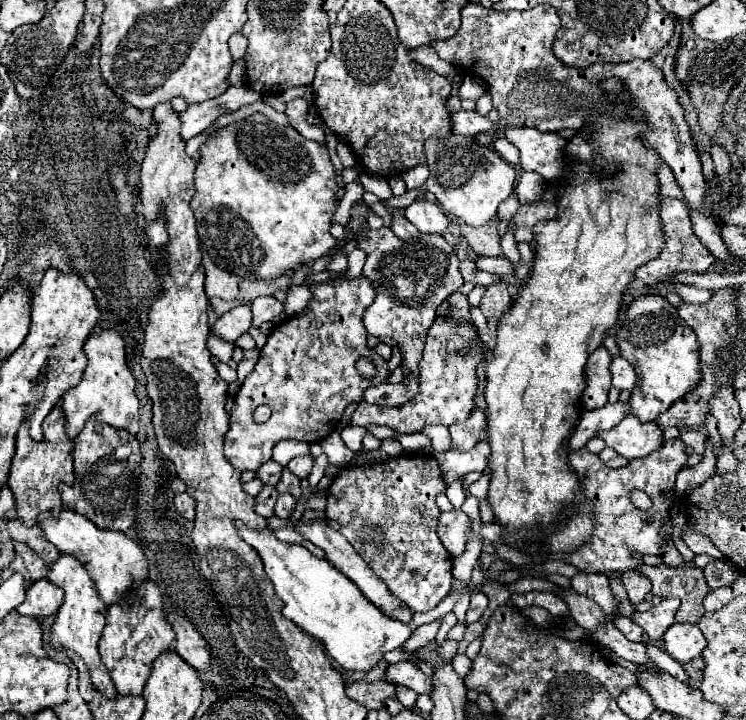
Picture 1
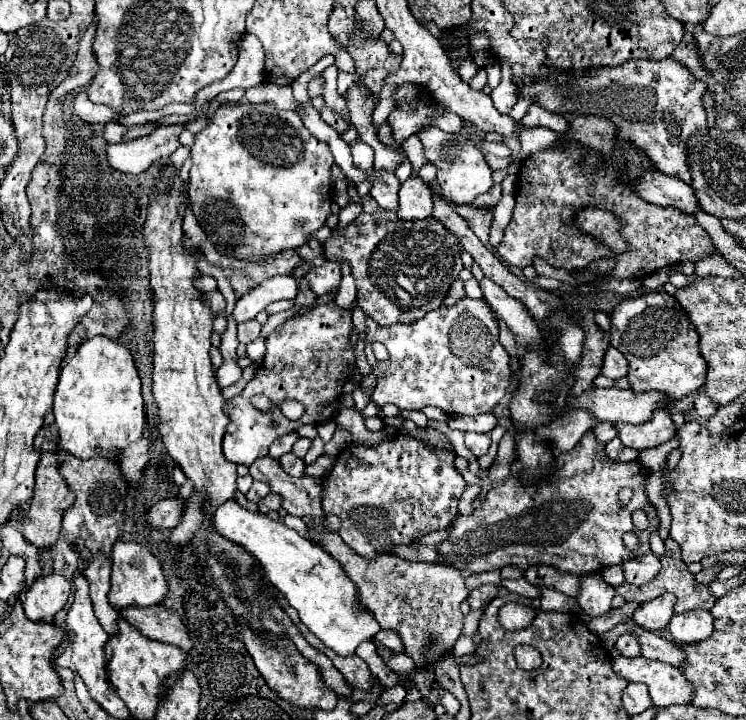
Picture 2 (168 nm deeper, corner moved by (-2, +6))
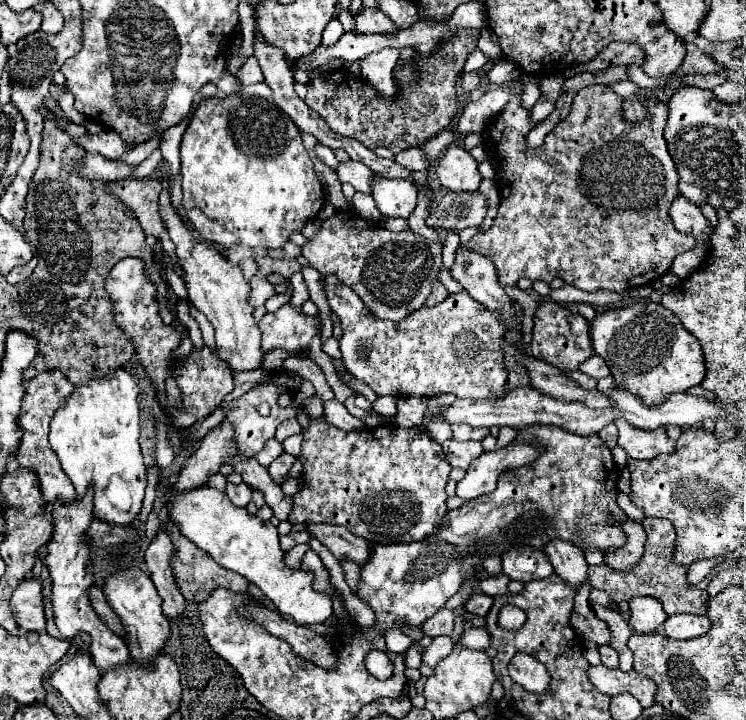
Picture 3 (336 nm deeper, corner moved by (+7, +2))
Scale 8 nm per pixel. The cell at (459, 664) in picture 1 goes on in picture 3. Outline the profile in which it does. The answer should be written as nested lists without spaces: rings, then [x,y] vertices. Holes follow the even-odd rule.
[[[470,628],[458,638],[458,644],[464,644],[466,648],[478,648],[478,650],[484,650],[484,642],[490,642],[488,632],[484,628]]]

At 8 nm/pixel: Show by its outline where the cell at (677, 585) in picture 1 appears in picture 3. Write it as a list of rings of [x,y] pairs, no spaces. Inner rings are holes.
[[[648,518],[648,520],[644,520],[642,526],[648,532],[648,538],[646,538],[644,556],[638,562],[638,566],[634,566],[634,570],[630,570],[630,572],[614,572],[606,564],[590,566],[590,572],[588,572],[590,584],[598,590],[608,592],[614,598],[614,602],[624,602],[624,600],[628,602],[634,596],[652,596],[664,604],[664,612],[668,616],[680,614],[680,612],[704,616],[708,610],[710,596],[704,590],[690,586],[686,582],[686,568],[676,566],[672,562],[672,550],[674,550],[674,540],[676,540],[676,530],[672,528],[672,522],[664,520],[664,518]]]

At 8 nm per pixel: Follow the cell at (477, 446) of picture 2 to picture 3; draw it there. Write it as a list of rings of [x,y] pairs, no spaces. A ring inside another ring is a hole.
[[[450,438],[450,440],[446,440],[444,444],[442,444],[442,448],[444,448],[444,454],[446,454],[446,458],[448,458],[448,462],[452,464],[452,466],[458,466],[458,468],[468,468],[470,466],[470,462],[472,460],[476,460],[484,450],[482,450],[482,446],[480,446],[480,442],[458,442],[458,440],[454,440],[454,438]]]

